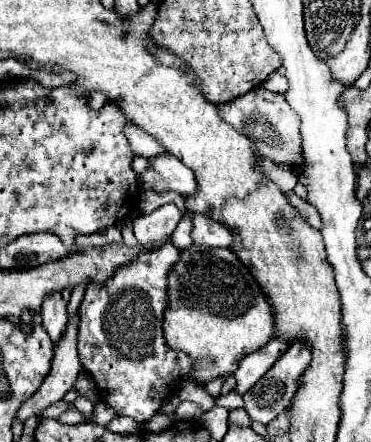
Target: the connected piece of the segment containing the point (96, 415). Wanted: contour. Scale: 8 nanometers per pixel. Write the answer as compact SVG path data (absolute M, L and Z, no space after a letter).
M97 402L97 404L95 404L95 412L93 412L91 422L95 422L95 424L109 424L113 418L115 418L113 408L109 408L109 406L103 404L103 402Z

